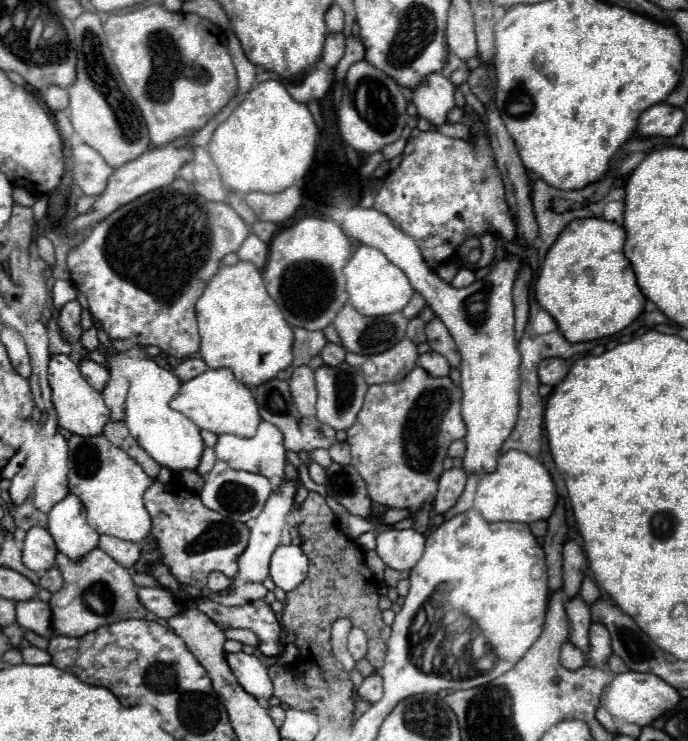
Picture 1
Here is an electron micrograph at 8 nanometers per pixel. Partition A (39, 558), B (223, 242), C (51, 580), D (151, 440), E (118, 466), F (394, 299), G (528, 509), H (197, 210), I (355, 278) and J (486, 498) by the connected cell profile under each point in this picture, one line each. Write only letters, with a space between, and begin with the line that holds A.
A
B H
C
D
E
F I
G J

